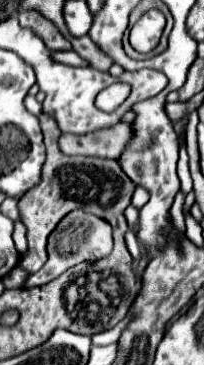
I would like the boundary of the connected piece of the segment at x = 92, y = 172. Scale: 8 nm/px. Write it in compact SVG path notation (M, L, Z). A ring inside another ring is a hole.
M45 114L39 116L41 128L43 128L43 142L46 147L46 161L41 182L39 186L31 188L19 198L19 216L21 222L27 226L27 240L29 240L29 250L21 258L19 266L25 268L27 272L37 272L41 266L47 262L47 238L55 230L55 226L61 222L65 214L71 210L81 208L83 212L91 212L103 220L107 220L113 226L113 238L115 246L113 252L107 258L101 258L91 264L91 268L99 268L97 272L113 272L119 280L125 280L125 292L123 300L131 302L133 296L137 294L137 282L135 282L135 272L133 272L133 258L129 250L125 248L125 232L129 230L127 220L125 220L125 208L131 204L131 196L135 192L135 184L123 174L123 168L119 166L117 160L103 160L103 158L85 158L85 156L65 156L61 154L57 146L59 138L59 128L53 122L53 118L47 118ZM135 292L135 294L133 294Z

